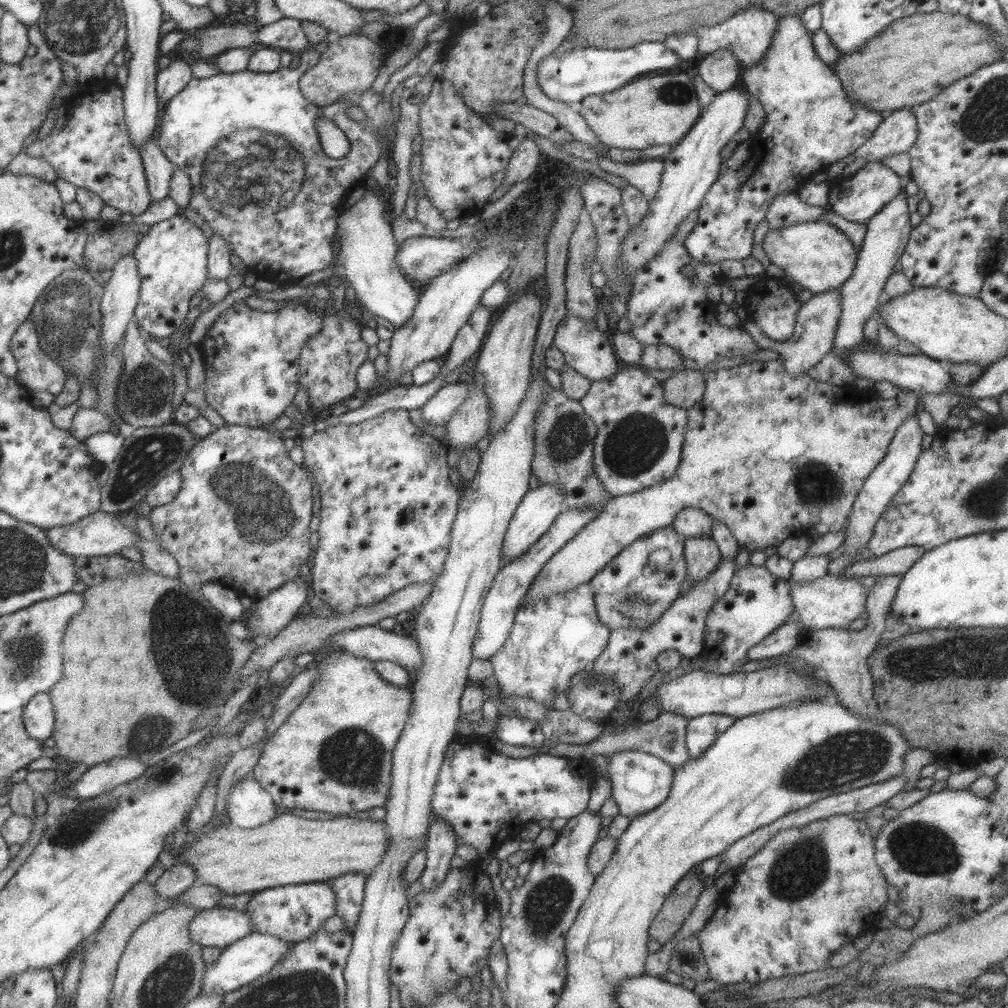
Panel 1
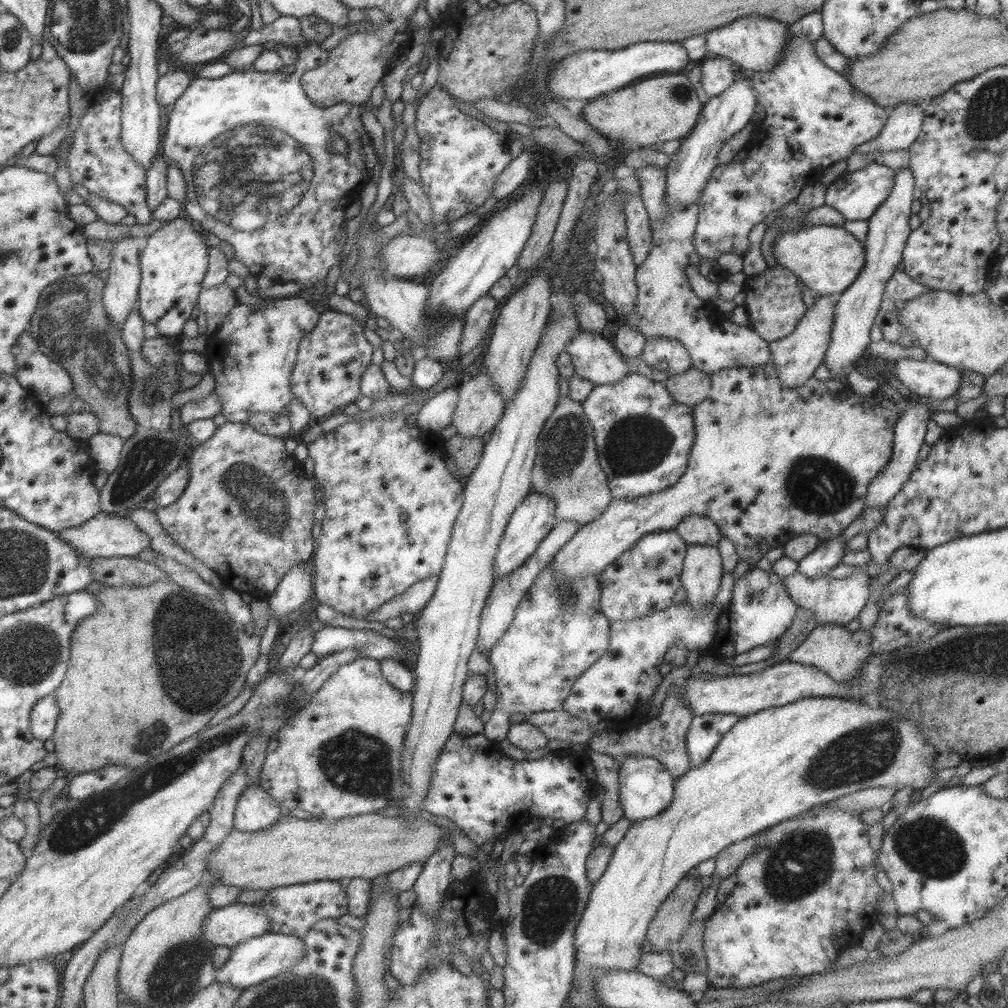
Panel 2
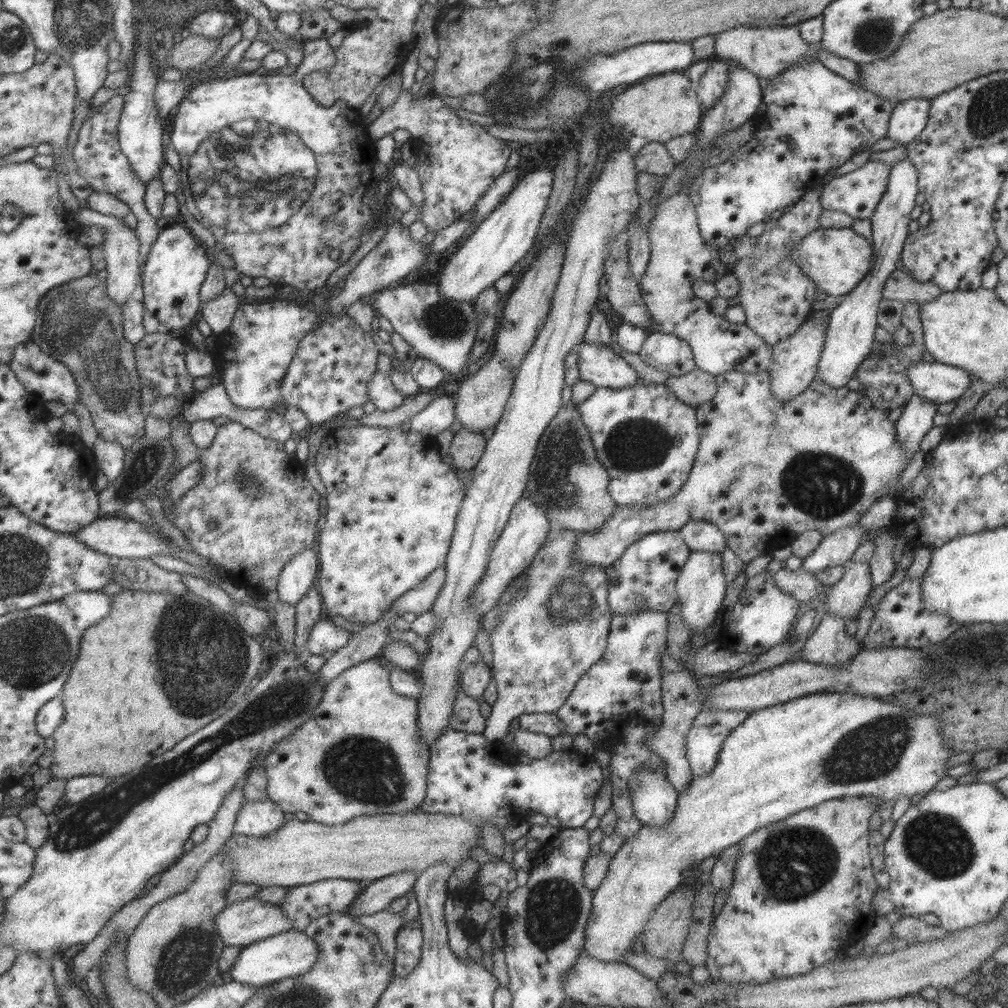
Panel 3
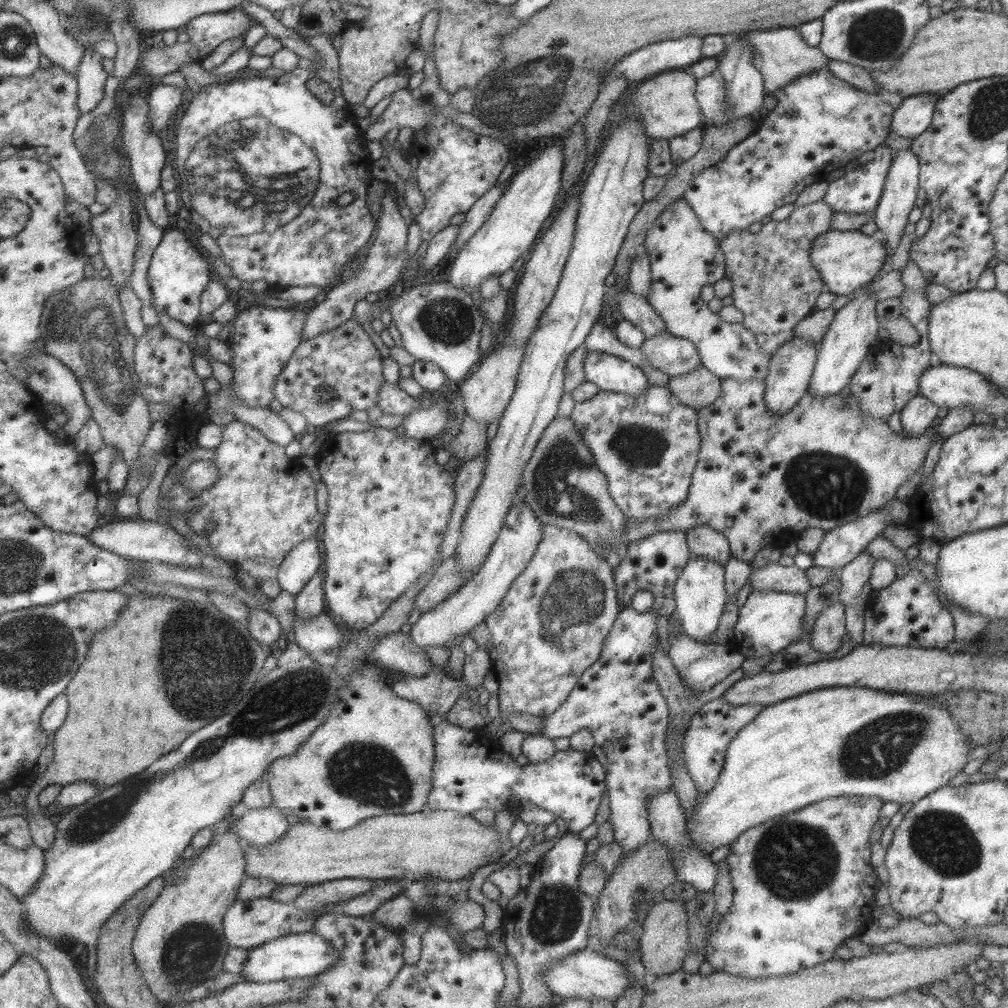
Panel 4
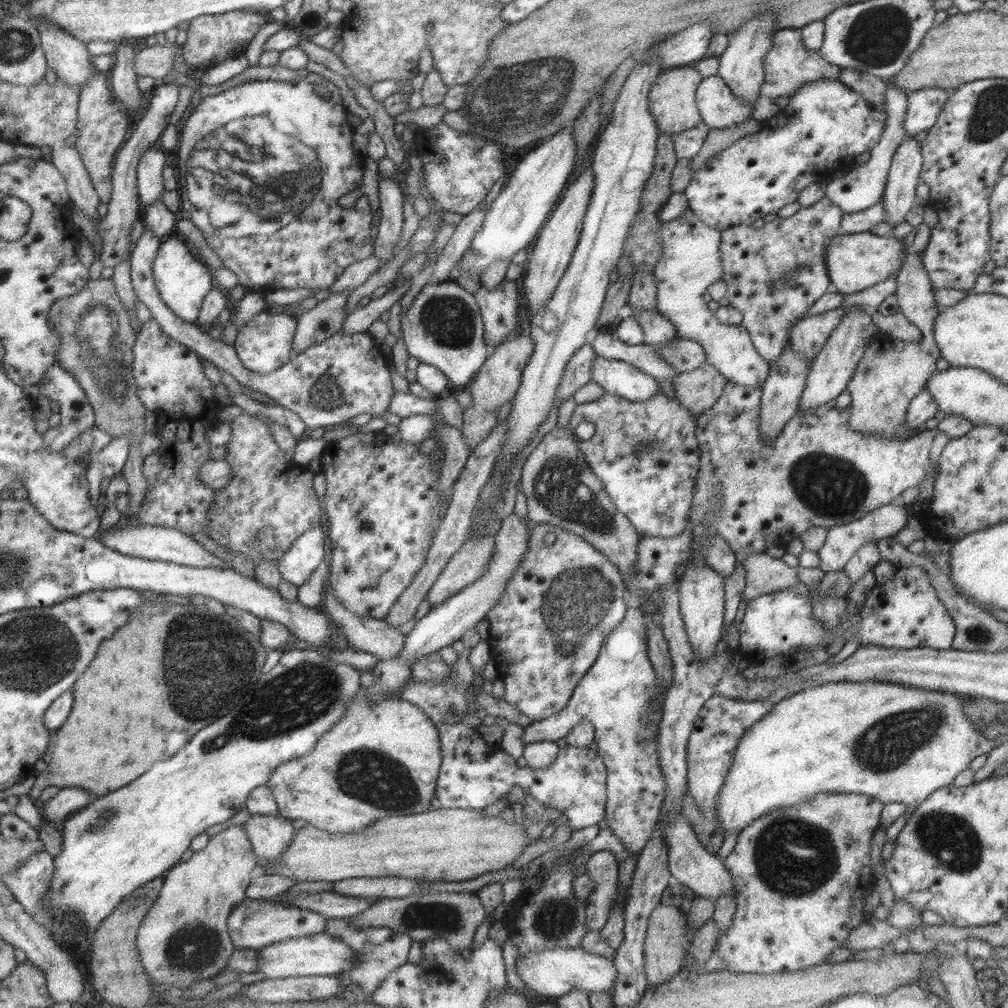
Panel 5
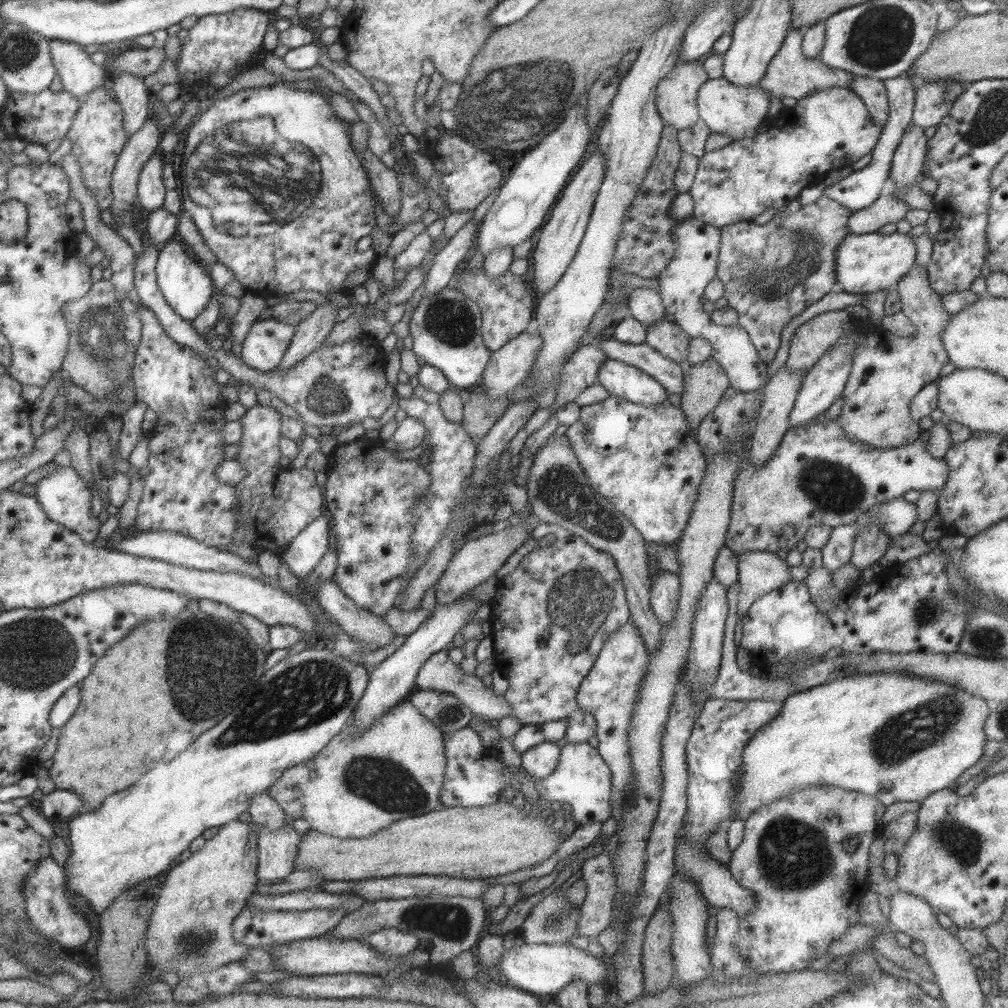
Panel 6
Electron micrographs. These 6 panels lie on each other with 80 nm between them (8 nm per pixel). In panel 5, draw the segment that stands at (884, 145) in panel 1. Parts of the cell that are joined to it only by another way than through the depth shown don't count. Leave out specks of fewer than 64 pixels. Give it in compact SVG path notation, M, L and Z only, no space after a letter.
M920 88L908 92L903 115L903 130L906 135L915 135L930 129L936 121L937 113L942 108L953 89Z

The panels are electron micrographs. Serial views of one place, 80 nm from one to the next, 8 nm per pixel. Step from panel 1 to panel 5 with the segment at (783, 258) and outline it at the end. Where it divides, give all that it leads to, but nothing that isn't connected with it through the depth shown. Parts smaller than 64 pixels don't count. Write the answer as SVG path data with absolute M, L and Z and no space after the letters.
M868 230L855 234L835 233L830 242L824 244L824 265L830 282L835 287L835 292L839 294L858 293L860 290L886 279L889 275L897 274L902 241L893 236L877 236Z

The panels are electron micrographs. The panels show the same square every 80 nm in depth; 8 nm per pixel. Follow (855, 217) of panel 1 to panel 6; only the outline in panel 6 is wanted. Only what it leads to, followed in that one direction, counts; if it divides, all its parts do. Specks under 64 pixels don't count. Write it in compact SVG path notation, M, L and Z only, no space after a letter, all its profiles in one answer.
M905 72L895 78L883 81L886 99L888 100L888 117L881 127L873 150L871 150L871 161L863 168L853 171L848 176L823 189L823 195L844 206L847 210L856 211L869 206L879 196L882 187L888 183L893 154L895 154L896 146L899 144L904 130L911 120L915 96L914 90L917 86L917 83L911 80L913 80L912 76L908 76Z

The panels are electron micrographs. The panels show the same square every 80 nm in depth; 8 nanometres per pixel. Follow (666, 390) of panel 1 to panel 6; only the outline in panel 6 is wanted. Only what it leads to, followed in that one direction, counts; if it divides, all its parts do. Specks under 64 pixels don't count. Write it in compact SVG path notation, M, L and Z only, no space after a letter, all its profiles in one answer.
M711 358L682 369L683 392L680 409L694 431L699 422L719 403L730 387L725 371Z

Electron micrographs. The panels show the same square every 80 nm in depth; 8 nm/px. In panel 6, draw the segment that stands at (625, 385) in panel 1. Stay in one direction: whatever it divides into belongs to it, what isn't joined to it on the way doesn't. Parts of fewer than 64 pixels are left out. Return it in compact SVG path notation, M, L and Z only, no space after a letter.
M609 395L601 402L582 406L579 418L567 427L564 436L587 477L587 486L611 503L638 530L643 540L665 544L678 542L706 469L702 450L679 407L667 400L656 405L636 405Z

